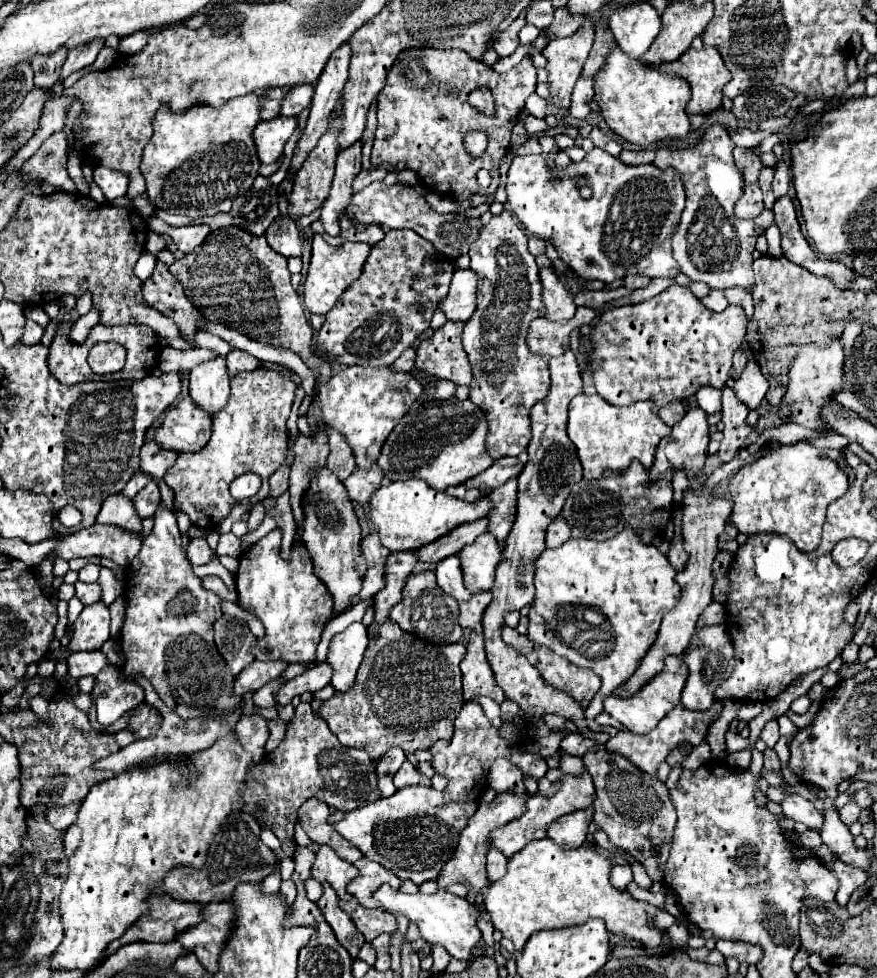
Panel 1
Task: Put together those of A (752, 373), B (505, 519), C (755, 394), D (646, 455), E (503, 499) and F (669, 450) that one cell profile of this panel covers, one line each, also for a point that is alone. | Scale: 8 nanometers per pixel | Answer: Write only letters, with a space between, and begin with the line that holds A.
A C
B E
D
F

